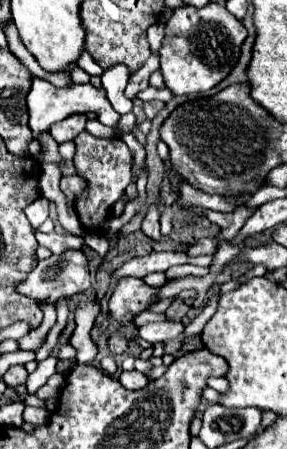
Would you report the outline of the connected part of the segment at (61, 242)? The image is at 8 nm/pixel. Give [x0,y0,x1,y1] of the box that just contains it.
[36,231,84,253]

